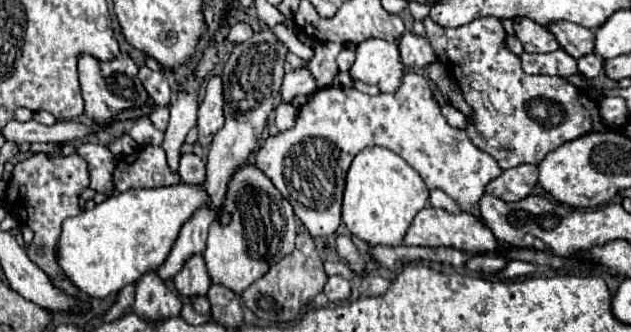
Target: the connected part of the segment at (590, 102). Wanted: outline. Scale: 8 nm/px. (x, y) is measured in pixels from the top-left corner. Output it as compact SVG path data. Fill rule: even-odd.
M424 18L424 26L434 52L440 56L440 62L450 66L464 100L472 108L468 138L494 156L500 168L540 164L548 152L564 142L606 130L598 116L596 98L558 76L528 76L522 72L520 58L504 44L506 32L498 18L478 18L458 28L442 28ZM488 140L494 140L494 146Z

